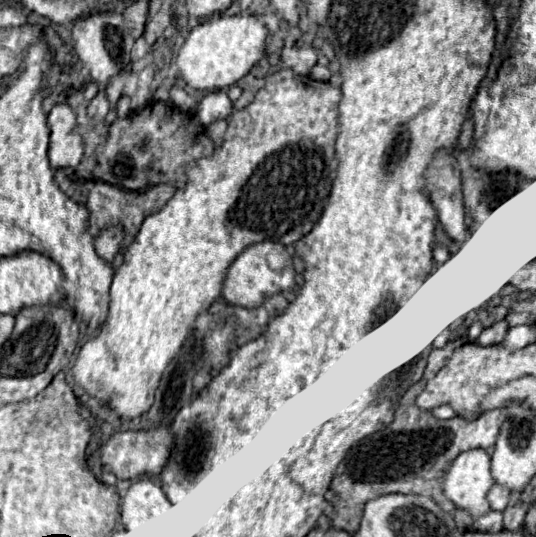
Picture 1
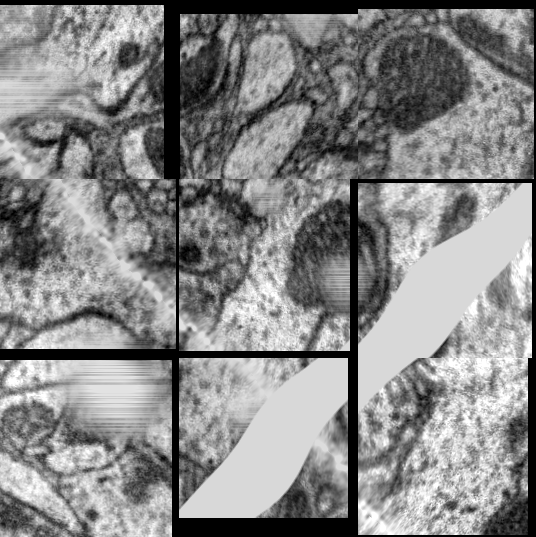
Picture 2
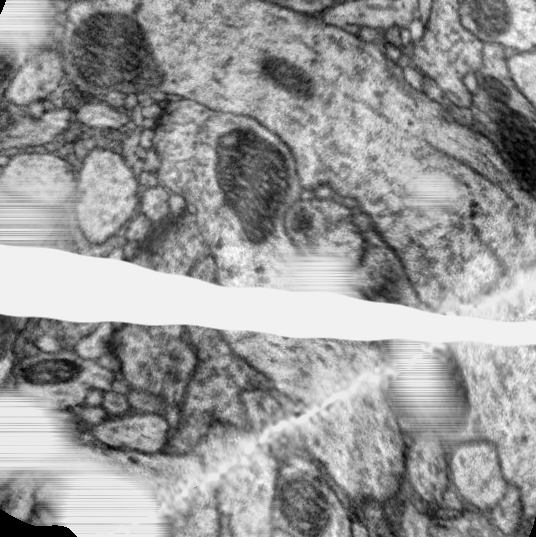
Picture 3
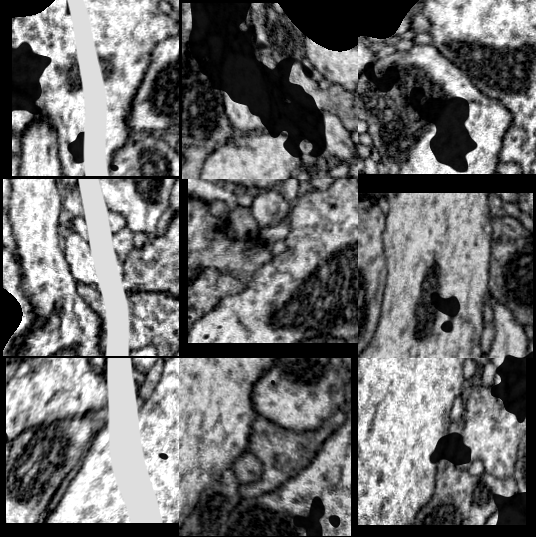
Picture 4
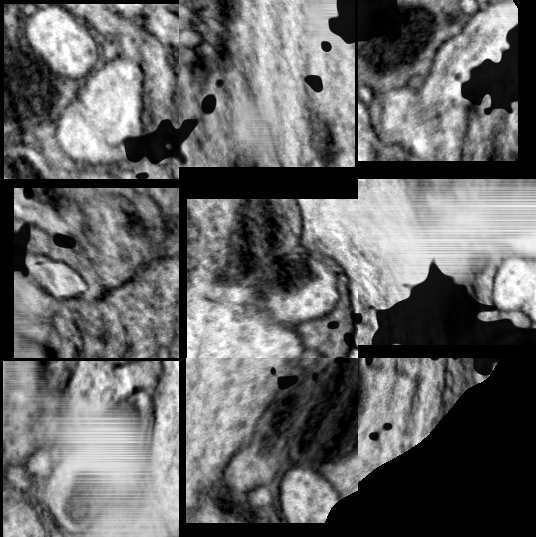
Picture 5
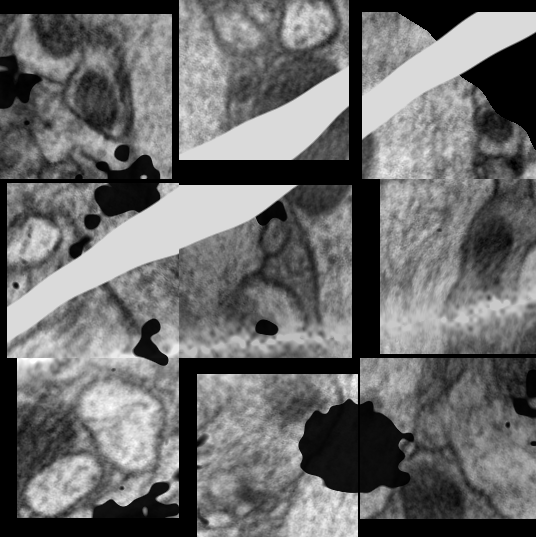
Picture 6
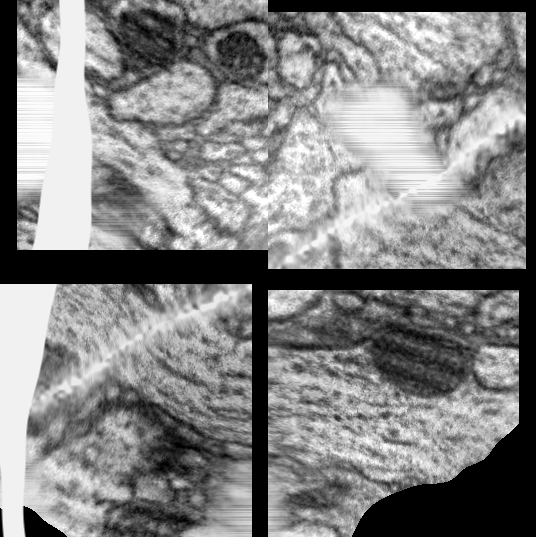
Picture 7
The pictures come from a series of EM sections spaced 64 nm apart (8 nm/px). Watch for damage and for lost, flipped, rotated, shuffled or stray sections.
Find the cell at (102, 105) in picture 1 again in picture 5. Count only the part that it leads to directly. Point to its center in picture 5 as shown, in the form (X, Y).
(61, 252)

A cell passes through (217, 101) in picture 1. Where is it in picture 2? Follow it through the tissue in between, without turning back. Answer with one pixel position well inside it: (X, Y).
(257, 184)

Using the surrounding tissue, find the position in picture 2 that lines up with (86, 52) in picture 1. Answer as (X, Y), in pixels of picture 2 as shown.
(129, 154)

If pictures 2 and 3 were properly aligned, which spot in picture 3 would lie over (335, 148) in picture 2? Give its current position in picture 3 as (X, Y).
(146, 127)

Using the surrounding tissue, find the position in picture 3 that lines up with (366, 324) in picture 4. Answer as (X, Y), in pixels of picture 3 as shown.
(277, 153)

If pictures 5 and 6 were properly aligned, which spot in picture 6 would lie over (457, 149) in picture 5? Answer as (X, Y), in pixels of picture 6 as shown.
(483, 389)

